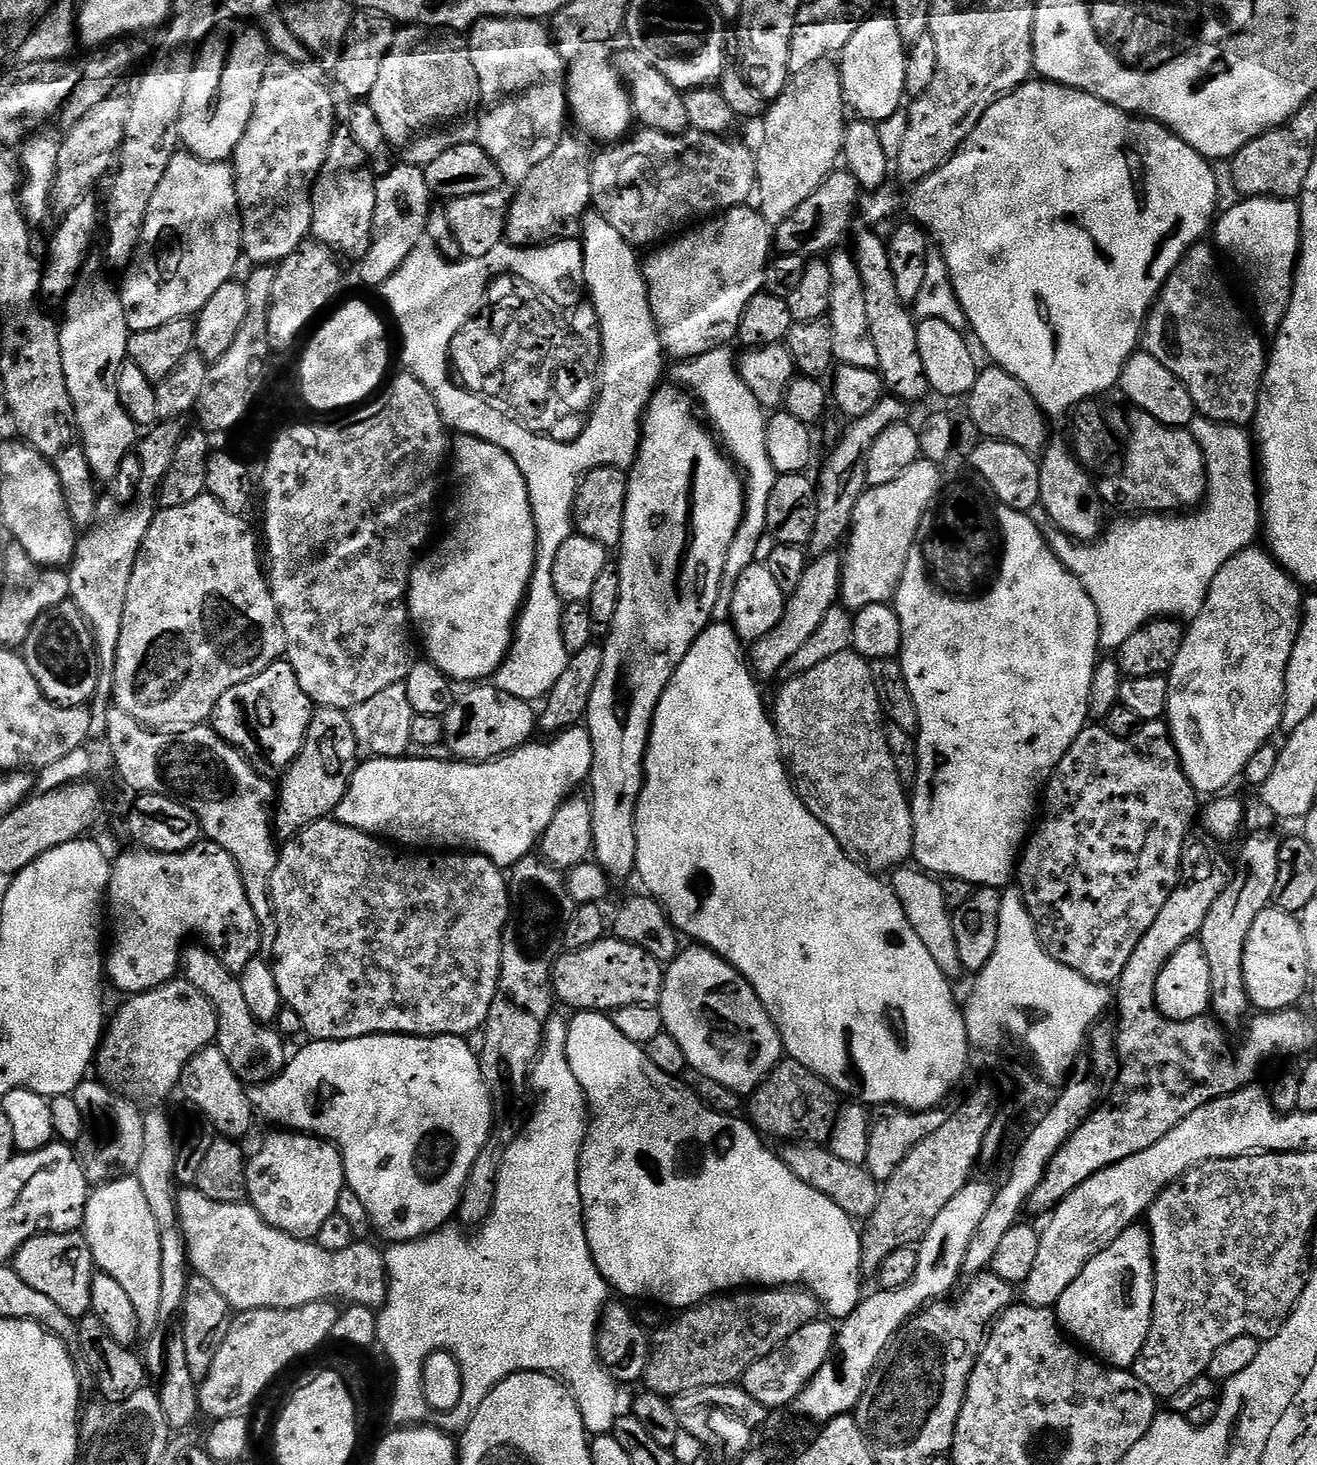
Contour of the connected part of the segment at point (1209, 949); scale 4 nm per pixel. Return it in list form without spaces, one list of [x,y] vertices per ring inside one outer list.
[[[1252,834],[1247,837],[1249,840],[1240,848],[1240,857],[1235,857],[1233,878],[1226,886],[1226,890],[1218,894],[1218,902],[1210,906],[1210,914],[1206,914],[1206,922],[1202,922],[1202,930],[1198,937],[1202,951],[1206,954],[1206,963],[1210,965],[1210,1012],[1229,1030],[1235,1030],[1236,1027],[1239,1029],[1250,1012],[1242,958],[1246,954],[1246,938],[1250,938],[1250,930],[1258,919],[1258,914],[1262,914],[1262,910],[1269,908],[1276,894],[1282,844],[1274,837],[1275,835],[1272,834]]]

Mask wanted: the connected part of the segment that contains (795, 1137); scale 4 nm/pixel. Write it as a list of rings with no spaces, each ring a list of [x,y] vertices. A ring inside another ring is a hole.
[[[781,1059],[779,1066],[766,1077],[746,1100],[746,1119],[761,1137],[773,1136],[783,1142],[827,1145],[834,1118],[842,1107],[835,1088],[797,1060]]]

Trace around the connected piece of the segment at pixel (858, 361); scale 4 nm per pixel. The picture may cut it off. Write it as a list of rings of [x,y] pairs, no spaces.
[[[833,251],[827,257],[832,289],[826,319],[834,334],[834,354],[840,364],[878,369],[878,350],[874,350],[874,342],[870,338],[866,322],[866,294],[862,294],[862,278],[858,274],[855,255],[851,251],[844,251]]]

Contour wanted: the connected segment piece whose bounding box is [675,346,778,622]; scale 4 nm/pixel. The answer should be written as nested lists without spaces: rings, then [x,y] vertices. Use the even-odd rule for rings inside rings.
[[[728,346],[715,348],[698,358],[675,365],[675,383],[695,397],[702,412],[702,407],[704,407],[705,413],[703,412],[703,415],[706,420],[706,415],[708,415],[709,421],[707,420],[707,423],[710,425],[711,431],[718,437],[719,443],[726,449],[727,455],[746,473],[744,517],[740,523],[738,534],[734,534],[734,542],[730,546],[726,558],[724,580],[720,583],[718,602],[712,611],[713,621],[716,622],[724,622],[731,617],[734,586],[738,582],[738,578],[742,578],[742,570],[755,564],[754,553],[758,542],[768,531],[766,506],[770,503],[770,494],[774,491],[774,482],[778,475],[774,470],[774,462],[770,462],[770,454],[766,454],[766,426],[768,425],[766,409],[758,406],[758,398],[754,398],[754,394],[750,394],[750,386],[746,386],[746,382],[742,382],[738,360],[734,352],[732,356],[732,350]]]

